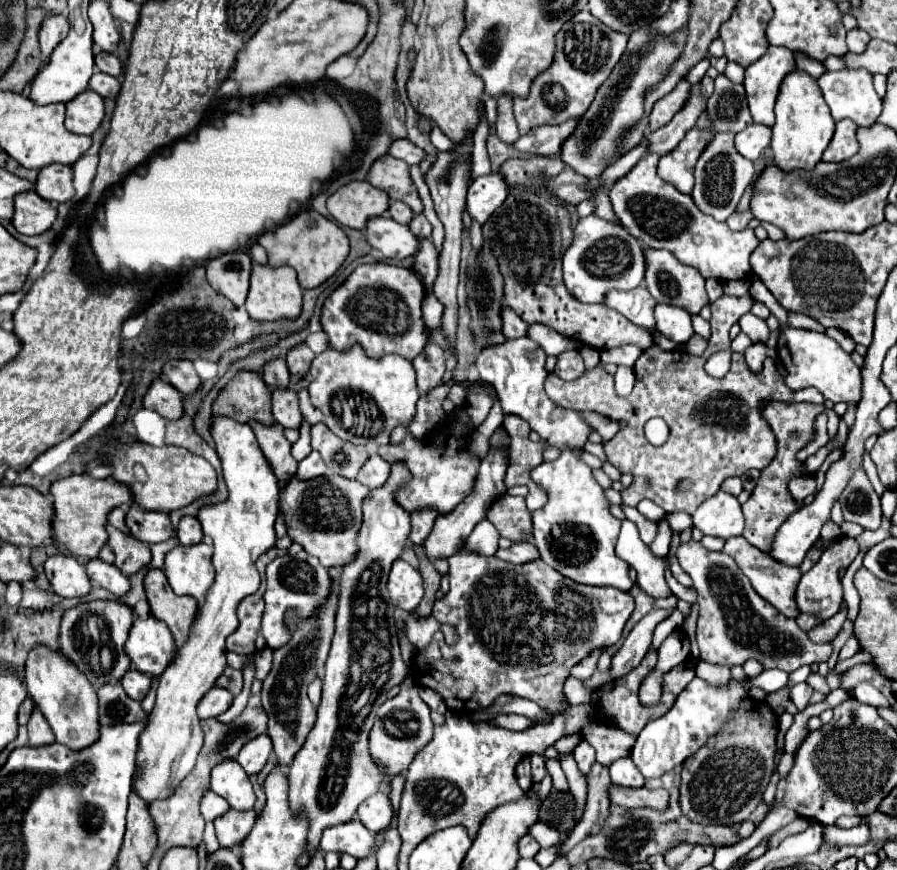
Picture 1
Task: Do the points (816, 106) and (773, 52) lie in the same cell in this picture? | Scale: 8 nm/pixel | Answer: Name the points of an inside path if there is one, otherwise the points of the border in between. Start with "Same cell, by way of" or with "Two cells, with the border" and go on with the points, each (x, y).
Two cells, with the border (772, 128), (775, 123), (775, 102), (777, 101), (780, 85), (784, 77), (796, 69)

